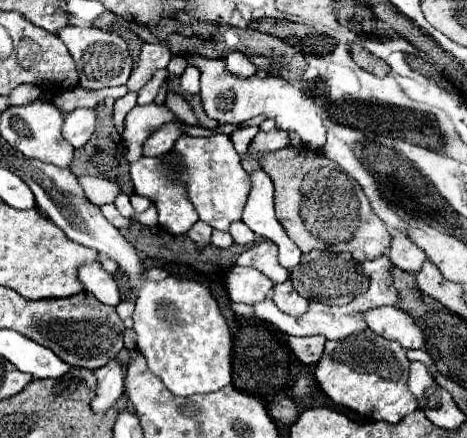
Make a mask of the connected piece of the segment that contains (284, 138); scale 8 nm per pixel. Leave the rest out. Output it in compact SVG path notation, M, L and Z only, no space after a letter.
M273 128L269 132L259 132L253 142L249 144L249 152L247 156L243 156L243 166L249 170L253 170L253 166L259 166L259 156L265 152L273 152L279 148L287 148L291 144L289 140L289 132L281 130L281 128Z

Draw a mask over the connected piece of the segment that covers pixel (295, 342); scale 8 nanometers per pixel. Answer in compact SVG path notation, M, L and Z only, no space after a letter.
M287 336L287 342L291 346L291 350L295 352L295 356L303 362L303 364L317 364L323 348L325 348L325 336L307 336L307 338L295 338L295 336Z

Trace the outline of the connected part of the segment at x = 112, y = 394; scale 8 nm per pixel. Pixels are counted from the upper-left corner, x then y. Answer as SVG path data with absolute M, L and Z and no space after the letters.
M113 360L99 370L93 370L93 374L97 378L97 390L91 400L91 410L103 416L123 396L123 368L119 360Z

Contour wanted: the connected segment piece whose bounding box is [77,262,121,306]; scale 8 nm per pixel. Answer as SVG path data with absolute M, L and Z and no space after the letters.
M93 262L89 266L81 266L81 270L77 274L81 276L85 290L91 292L103 304L117 306L121 302L121 294L119 294L115 278L109 272L105 272L99 262Z

